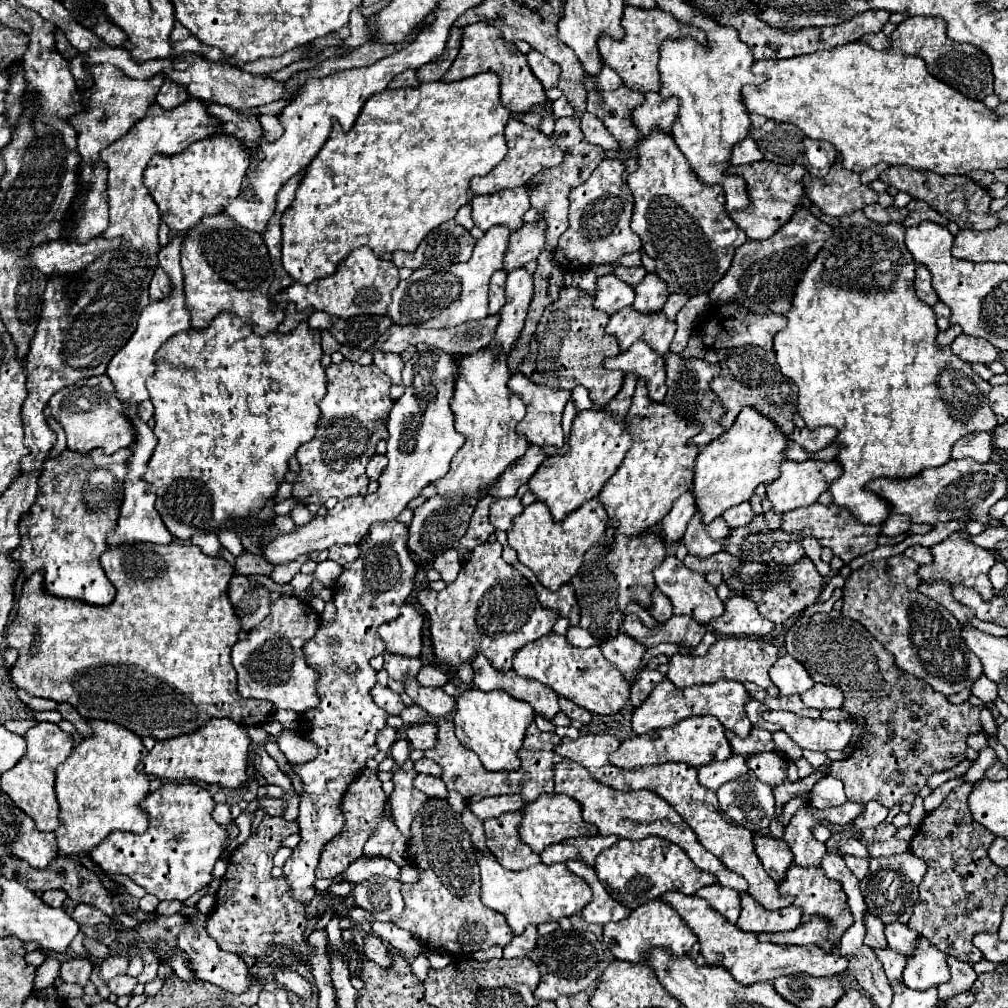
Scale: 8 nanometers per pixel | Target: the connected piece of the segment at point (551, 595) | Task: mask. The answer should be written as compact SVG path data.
M516 561L512 565L532 583L532 587L534 587L534 591L538 595L538 601L544 607L550 607L550 609L558 611L562 617L566 617L570 621L570 625L578 625L578 621L580 621L580 607L578 607L578 601L576 601L576 595L574 595L574 589L572 589L570 583L562 585L556 591L548 591L546 587L540 585L536 575L526 565L522 565L520 561Z

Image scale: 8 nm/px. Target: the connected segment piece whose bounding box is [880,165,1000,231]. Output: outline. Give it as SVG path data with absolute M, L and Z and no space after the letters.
M896 165L888 167L886 171L880 173L880 179L886 185L896 187L898 191L910 193L914 199L926 201L932 209L942 213L948 221L954 221L960 229L974 229L974 231L984 231L984 229L994 229L1000 225L1000 219L996 213L990 213L990 193L985 187L974 183L970 177L964 175L936 175L932 171L918 171L910 169L906 165Z

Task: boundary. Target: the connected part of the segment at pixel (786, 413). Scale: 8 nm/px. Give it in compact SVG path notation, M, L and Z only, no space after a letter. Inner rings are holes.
M736 347L728 349L728 353L720 359L720 373L710 381L710 389L722 399L728 407L728 413L722 417L722 427L732 427L732 415L738 415L742 407L750 405L758 409L762 415L770 417L784 435L794 431L794 413L796 413L796 385L786 379L778 365L774 351L766 351L762 347Z

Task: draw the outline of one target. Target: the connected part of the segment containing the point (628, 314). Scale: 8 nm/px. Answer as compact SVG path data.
M632 307L620 309L618 313L610 315L610 321L606 325L606 333L614 335L620 343L620 349L626 351L636 339L644 339L650 343L654 351L660 355L668 351L674 333L676 323L670 321L664 311L658 313L638 313Z

